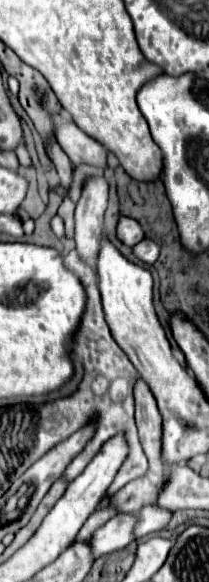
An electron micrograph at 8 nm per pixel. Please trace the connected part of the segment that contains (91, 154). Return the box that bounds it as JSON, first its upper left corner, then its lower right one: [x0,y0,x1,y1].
[52,113,108,167]

